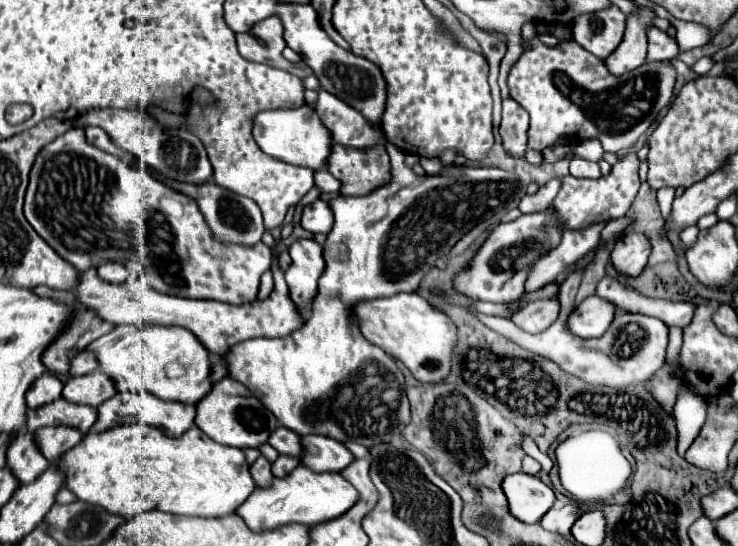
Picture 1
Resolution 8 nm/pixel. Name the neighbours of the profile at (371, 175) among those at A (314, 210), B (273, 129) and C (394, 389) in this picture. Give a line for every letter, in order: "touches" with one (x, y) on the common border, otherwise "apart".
A: apart
B: touches (329, 154)
C: touches (378, 187)

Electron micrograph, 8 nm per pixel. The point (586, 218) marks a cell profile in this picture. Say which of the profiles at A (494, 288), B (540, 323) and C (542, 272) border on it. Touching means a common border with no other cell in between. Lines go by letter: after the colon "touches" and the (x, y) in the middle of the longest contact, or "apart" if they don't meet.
A: touches (558, 216)
B: apart
C: touches (587, 225)

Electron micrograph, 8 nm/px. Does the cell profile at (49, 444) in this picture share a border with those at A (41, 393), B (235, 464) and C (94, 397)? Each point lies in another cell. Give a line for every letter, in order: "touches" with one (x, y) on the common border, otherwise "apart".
A: apart
B: touches (69, 449)
C: apart

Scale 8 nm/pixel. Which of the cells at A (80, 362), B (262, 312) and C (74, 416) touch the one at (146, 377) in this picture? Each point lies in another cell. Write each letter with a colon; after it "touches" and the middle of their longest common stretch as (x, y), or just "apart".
A: touches (96, 360)
B: touches (191, 333)
C: apart

